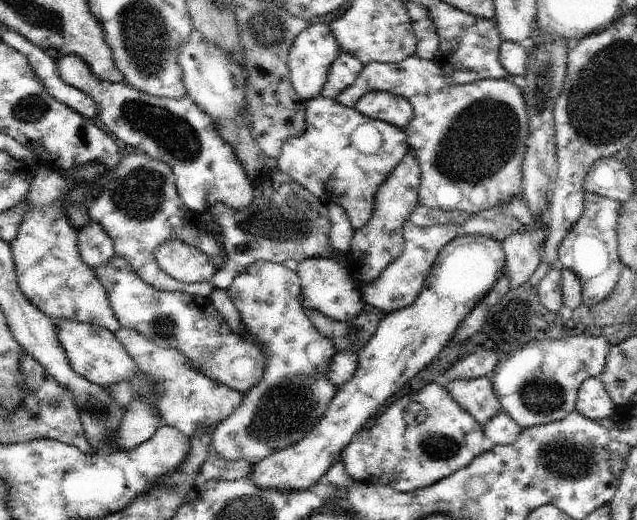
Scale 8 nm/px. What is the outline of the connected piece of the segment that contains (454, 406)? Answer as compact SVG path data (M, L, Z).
M433 382L412 395L396 400L395 404L390 405L386 412L377 418L371 428L365 427L359 431L340 454L343 466L355 481L389 486L395 492L405 493L427 488L469 466L477 456L481 456L488 449L486 446L483 426L455 402L455 398L445 390L445 386Z

